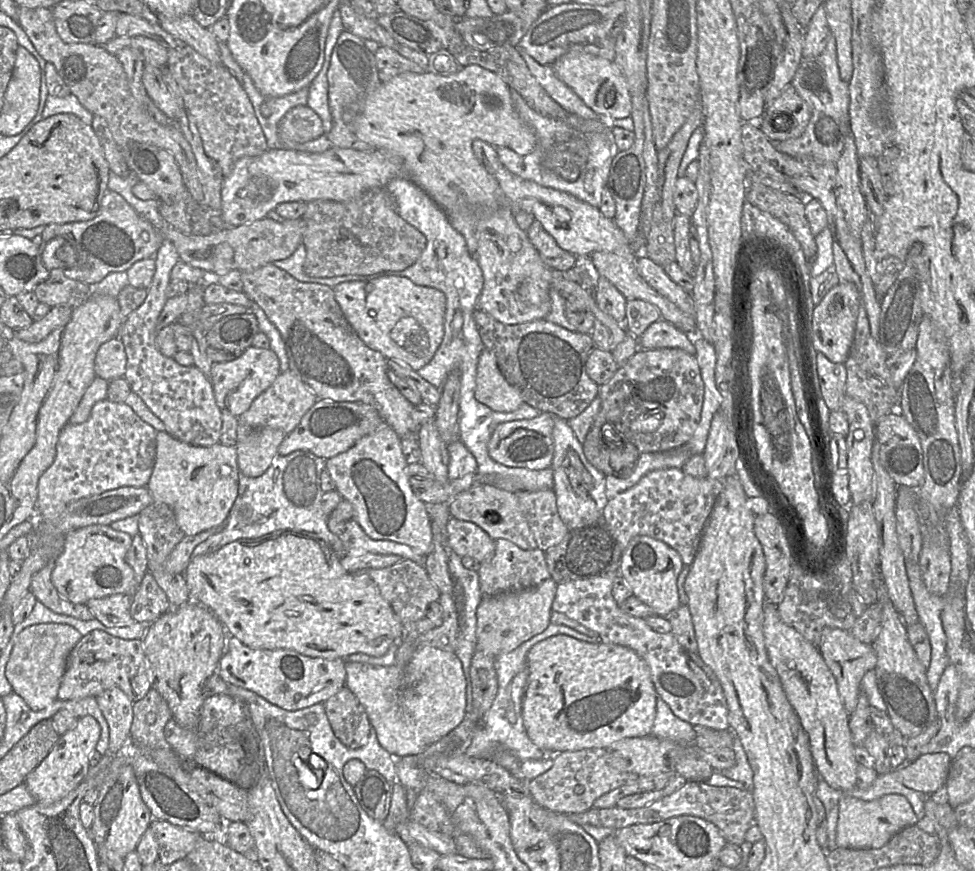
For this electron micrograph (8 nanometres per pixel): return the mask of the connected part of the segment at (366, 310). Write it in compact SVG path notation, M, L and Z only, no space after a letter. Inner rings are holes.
M381 276L370 281L349 281L333 289L335 300L346 320L369 348L380 352L389 361L405 365L416 372L431 361L444 336L446 298L441 291L418 286L408 278L399 276Z

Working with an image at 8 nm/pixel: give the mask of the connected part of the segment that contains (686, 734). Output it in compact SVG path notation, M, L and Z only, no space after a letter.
M658 699L650 736L667 739L676 744L688 744L694 743L696 732L692 725L677 718L668 705Z

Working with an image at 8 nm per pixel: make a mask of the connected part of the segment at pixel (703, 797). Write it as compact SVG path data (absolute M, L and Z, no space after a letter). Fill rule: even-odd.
M686 782L680 789L670 795L665 795L659 800L642 808L633 809L595 809L567 815L580 826L592 826L597 828L612 829L614 832L635 824L659 822L674 816L690 815L702 818L713 823L720 830L724 839L733 845L741 845L745 842L746 832L755 825L755 805L753 794L749 789L735 787L711 786L703 782Z

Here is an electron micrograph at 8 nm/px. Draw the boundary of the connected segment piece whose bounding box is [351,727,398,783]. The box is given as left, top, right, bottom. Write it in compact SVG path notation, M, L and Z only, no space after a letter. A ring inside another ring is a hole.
M371 729L369 733L369 737L365 745L361 746L360 748L357 749L351 749L356 753L355 758L352 759L358 759L361 762L364 763L366 770L375 770L378 771L380 774L382 774L386 780L389 782L395 783L396 778L397 778L397 773L396 773L396 762L398 758L395 758L392 756L388 751L386 751L379 743L377 739L377 735L375 730Z

